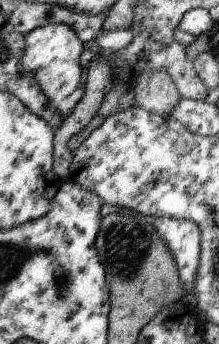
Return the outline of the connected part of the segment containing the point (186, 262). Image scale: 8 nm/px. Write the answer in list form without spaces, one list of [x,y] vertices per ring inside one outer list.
[[[157,217],[155,228],[174,255],[179,278],[186,287],[186,292],[193,293],[202,252],[198,223],[189,219]]]

